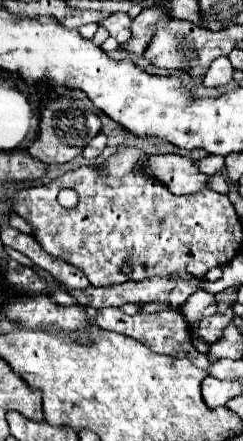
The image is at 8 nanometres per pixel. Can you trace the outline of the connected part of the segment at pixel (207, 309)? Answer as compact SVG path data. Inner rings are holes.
M196 291L194 295L190 295L190 301L186 301L186 305L182 307L182 317L186 317L188 329L194 329L194 321L200 321L202 317L208 317L214 313L216 313L214 295L206 291Z

